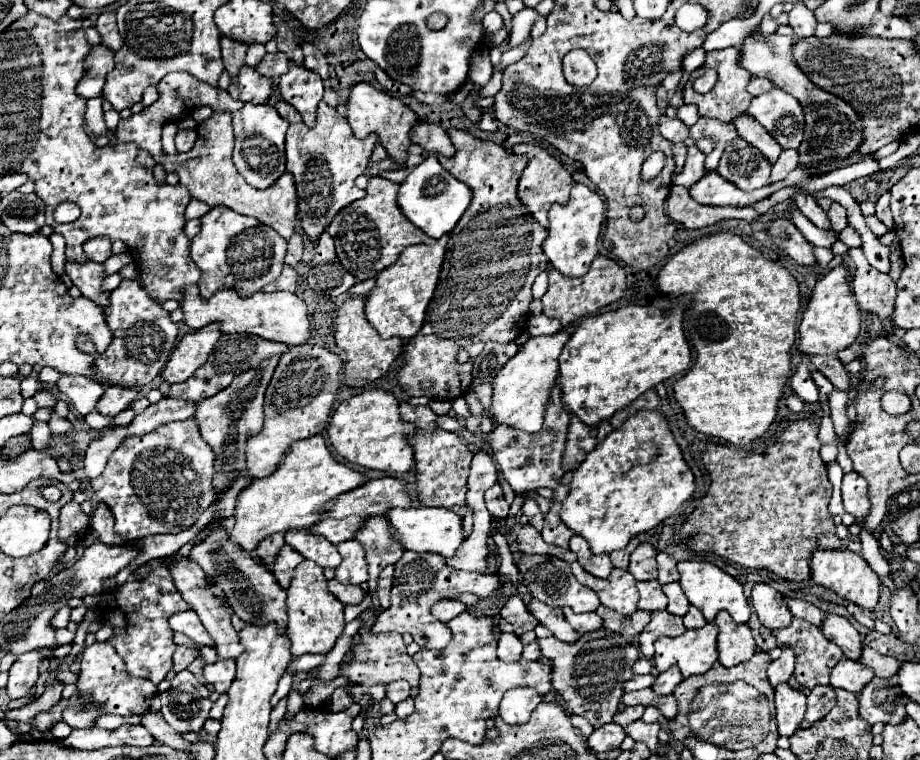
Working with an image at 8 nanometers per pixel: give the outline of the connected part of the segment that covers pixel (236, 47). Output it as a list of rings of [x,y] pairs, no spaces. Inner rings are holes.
[[[221,36],[219,44],[221,44],[221,54],[223,54],[225,70],[229,72],[229,76],[231,76],[233,80],[237,80],[239,68],[245,64],[247,44],[237,42],[237,40],[231,40],[231,38],[225,38],[225,36]]]

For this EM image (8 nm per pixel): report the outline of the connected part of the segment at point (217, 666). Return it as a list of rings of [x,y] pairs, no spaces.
[[[219,658],[215,664],[205,664],[203,676],[205,676],[207,684],[211,684],[213,690],[217,690],[219,694],[227,692],[229,684],[233,682],[233,676],[235,676],[235,660]]]

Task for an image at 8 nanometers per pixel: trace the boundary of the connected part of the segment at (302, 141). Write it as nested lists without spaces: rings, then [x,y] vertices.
[[[277,100],[273,108],[281,114],[281,118],[289,122],[285,140],[287,170],[293,174],[297,186],[301,228],[309,240],[315,242],[317,236],[329,226],[329,220],[333,220],[341,208],[365,196],[365,190],[355,186],[355,178],[363,174],[373,146],[377,144],[377,134],[369,134],[365,140],[355,138],[347,118],[339,116],[337,110],[325,102],[321,102],[317,108],[317,120],[313,128],[305,126],[299,112],[291,104],[285,104],[285,100]]]

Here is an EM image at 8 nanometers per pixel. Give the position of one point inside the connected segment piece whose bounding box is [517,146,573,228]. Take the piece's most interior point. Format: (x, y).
(544, 181)

